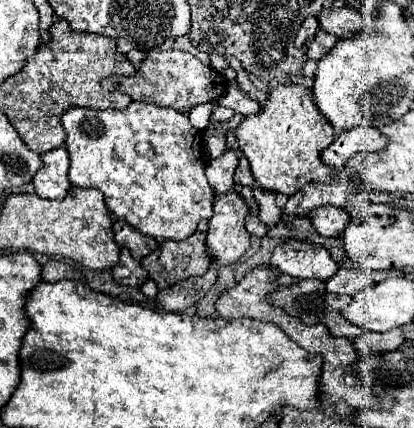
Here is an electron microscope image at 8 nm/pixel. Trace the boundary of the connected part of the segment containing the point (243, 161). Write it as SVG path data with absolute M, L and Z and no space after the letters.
M245 156L239 158L239 166L235 170L235 184L237 186L251 186L253 184L253 176L251 176L251 170L249 170L249 162Z

